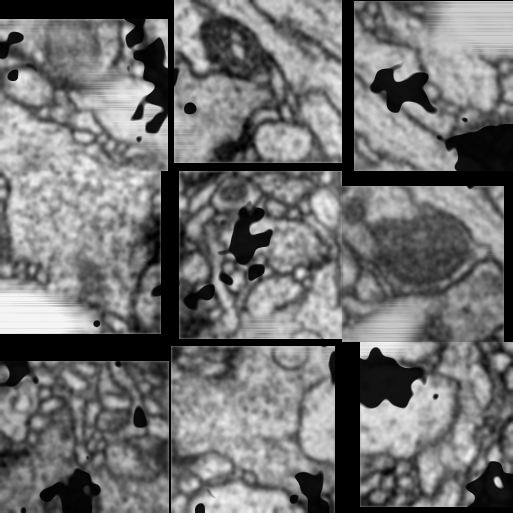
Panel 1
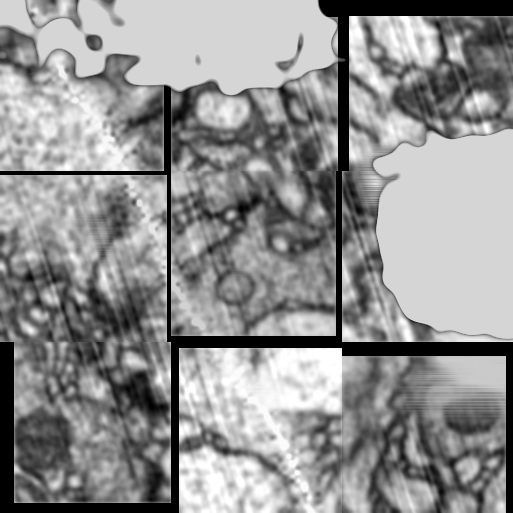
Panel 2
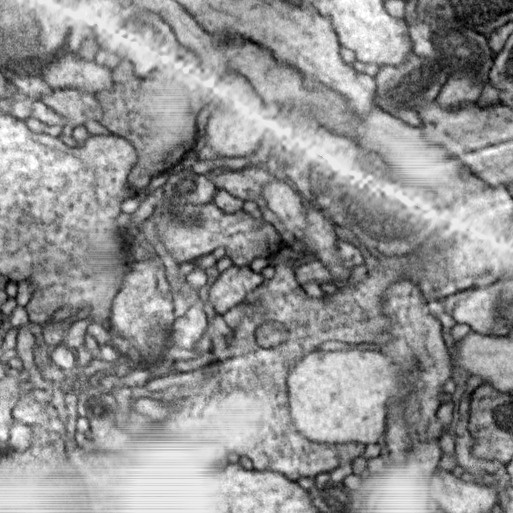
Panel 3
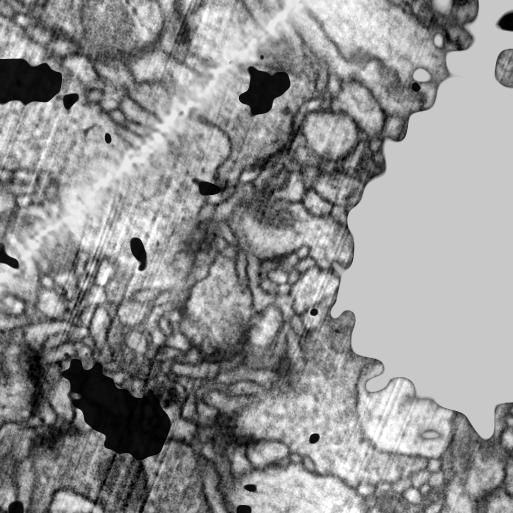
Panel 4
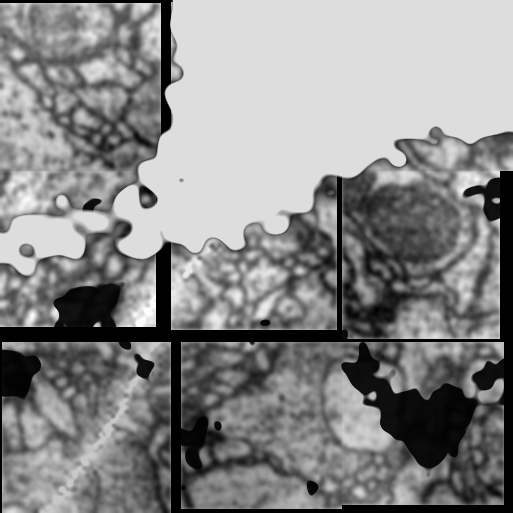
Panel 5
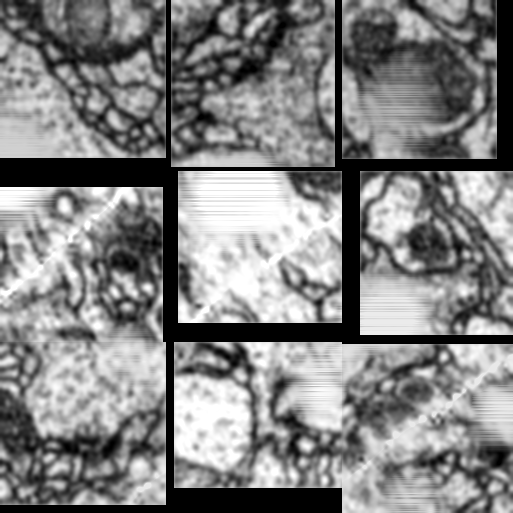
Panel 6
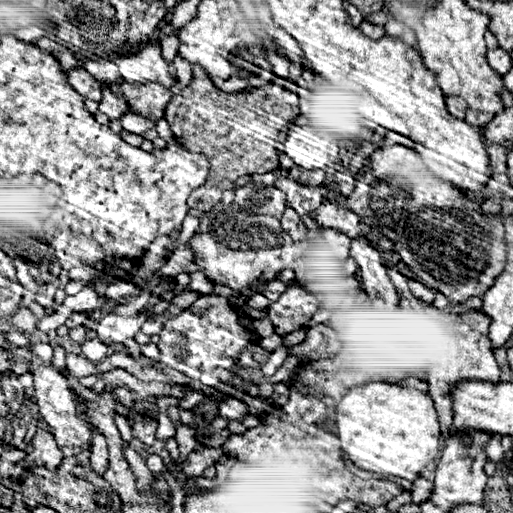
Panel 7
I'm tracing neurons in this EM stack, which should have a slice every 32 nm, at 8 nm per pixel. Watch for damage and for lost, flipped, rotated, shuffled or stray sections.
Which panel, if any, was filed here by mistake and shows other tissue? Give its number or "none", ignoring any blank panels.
none

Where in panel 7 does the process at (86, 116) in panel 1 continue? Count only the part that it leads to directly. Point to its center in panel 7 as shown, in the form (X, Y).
(133, 125)

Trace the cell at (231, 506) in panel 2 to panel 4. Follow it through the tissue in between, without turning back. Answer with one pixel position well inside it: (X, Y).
(286, 504)

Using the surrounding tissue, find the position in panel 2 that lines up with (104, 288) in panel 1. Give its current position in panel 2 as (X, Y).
(66, 262)

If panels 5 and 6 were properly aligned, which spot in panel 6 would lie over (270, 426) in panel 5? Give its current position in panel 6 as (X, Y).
(262, 113)

